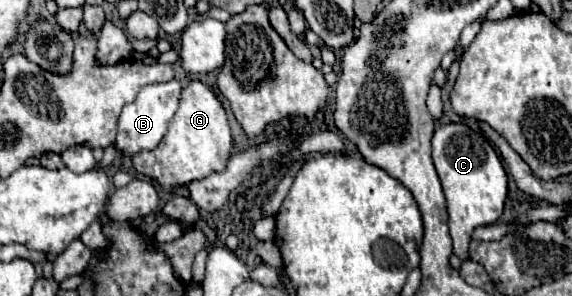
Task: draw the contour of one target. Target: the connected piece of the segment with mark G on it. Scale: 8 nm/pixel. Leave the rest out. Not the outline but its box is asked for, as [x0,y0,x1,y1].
[133,79,233,191]

